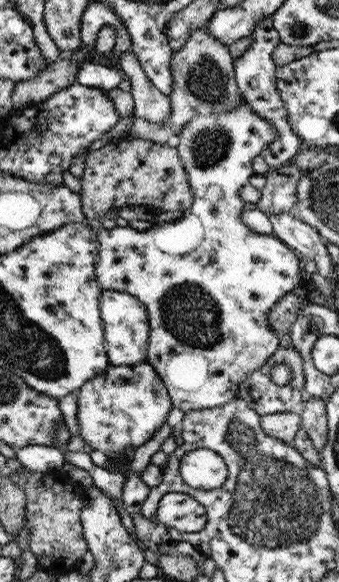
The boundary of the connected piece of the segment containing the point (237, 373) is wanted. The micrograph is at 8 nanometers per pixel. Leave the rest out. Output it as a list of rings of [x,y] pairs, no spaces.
[[[241,99],[241,103],[229,107],[225,113],[193,117],[179,131],[179,138],[181,140],[176,150],[179,159],[183,162],[183,166],[185,166],[185,172],[187,172],[187,178],[191,190],[193,190],[193,203],[183,211],[183,215],[179,219],[154,223],[151,228],[144,231],[138,231],[130,226],[116,226],[112,229],[99,227],[97,232],[99,256],[97,256],[97,262],[95,262],[94,273],[103,290],[115,290],[131,294],[131,296],[137,298],[139,302],[144,304],[150,324],[146,363],[152,365],[157,375],[163,380],[166,390],[169,392],[168,396],[170,397],[171,405],[187,413],[191,410],[224,406],[236,400],[237,393],[239,393],[239,384],[253,370],[260,368],[263,362],[267,362],[268,358],[280,348],[280,340],[277,338],[277,334],[275,331],[271,331],[269,315],[271,309],[281,297],[299,286],[301,280],[300,266],[304,261],[294,250],[291,250],[287,244],[279,240],[274,234],[257,234],[241,220],[241,213],[244,211],[244,202],[239,192],[245,184],[250,182],[250,178],[254,175],[253,161],[261,155],[261,152],[269,142],[277,140],[277,129],[275,129],[275,125],[271,121],[267,121],[267,118],[255,113],[247,105],[247,102]]]

